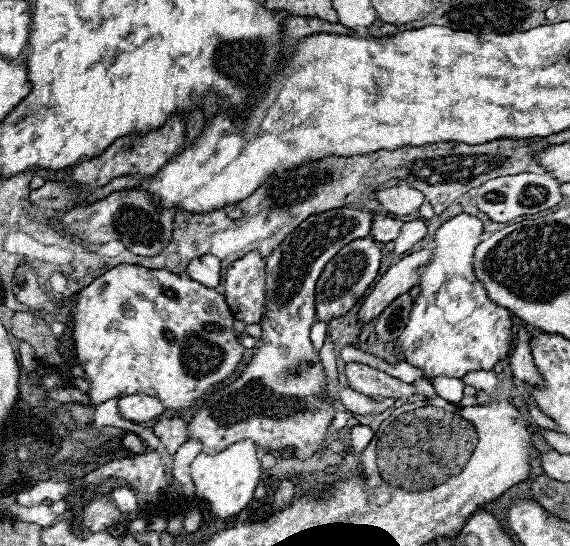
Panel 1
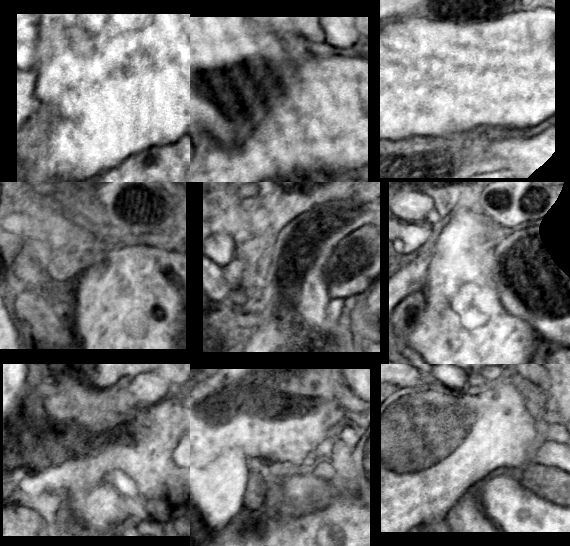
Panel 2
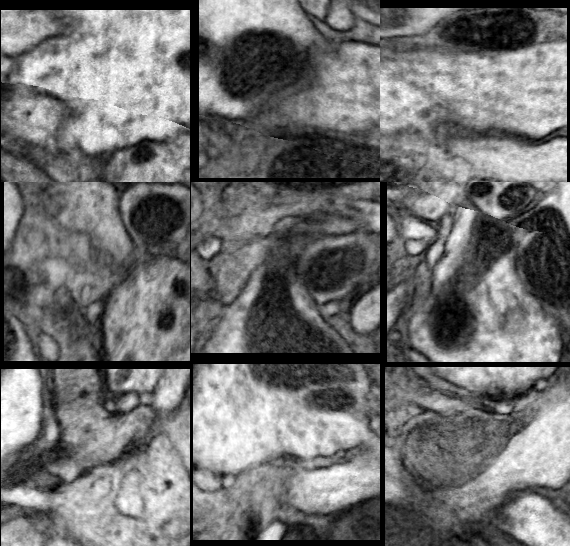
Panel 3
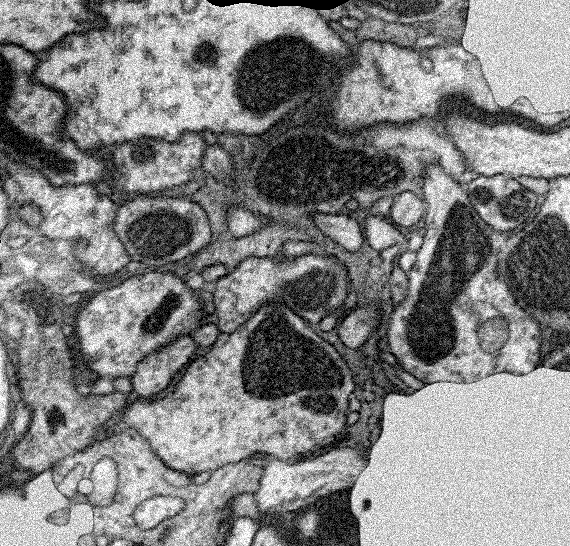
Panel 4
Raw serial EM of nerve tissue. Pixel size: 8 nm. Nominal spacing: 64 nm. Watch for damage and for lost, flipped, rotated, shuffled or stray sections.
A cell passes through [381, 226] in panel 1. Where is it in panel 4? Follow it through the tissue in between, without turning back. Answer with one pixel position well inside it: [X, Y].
[345, 230]

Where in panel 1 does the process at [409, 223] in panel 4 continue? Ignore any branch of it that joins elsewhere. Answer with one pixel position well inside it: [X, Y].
[401, 201]

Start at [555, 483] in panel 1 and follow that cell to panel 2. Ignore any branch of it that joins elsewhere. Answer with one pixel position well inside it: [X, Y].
[547, 482]

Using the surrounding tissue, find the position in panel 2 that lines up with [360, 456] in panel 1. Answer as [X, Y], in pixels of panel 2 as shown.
[348, 457]

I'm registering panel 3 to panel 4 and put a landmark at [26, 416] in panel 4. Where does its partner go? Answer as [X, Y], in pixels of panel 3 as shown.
[58, 432]

